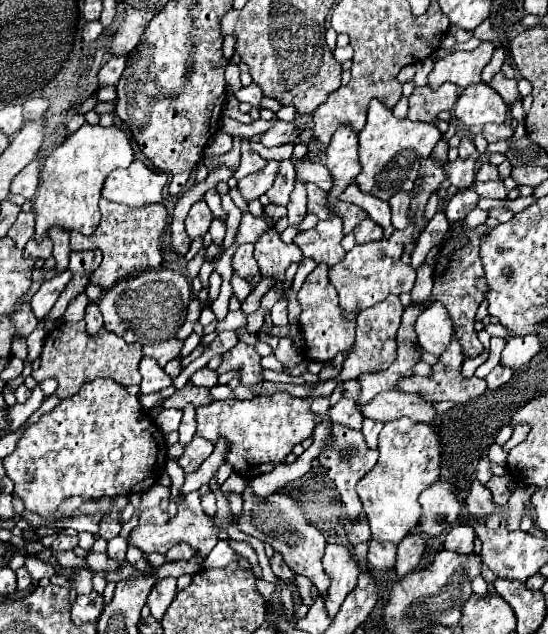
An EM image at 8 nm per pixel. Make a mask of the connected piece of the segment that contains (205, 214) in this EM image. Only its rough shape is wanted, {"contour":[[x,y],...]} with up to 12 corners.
{"contour":[[193,205],[185,225],[189,239],[203,237],[213,221],[207,205]]}

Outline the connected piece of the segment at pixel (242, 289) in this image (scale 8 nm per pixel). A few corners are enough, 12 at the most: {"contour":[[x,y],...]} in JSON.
{"contour":[[234,275],[233,293],[242,303],[251,291],[245,279]]}

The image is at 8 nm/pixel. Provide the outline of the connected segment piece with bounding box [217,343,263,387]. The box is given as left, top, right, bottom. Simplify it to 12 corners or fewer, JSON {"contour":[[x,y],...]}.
{"contour":[[237,343],[217,373],[239,369],[243,385],[263,381],[255,347]]}

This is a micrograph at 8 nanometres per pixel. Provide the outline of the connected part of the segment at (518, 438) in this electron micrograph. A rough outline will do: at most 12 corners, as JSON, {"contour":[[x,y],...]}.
{"contour":[[527,424],[513,428],[510,440],[503,445],[508,452],[525,439],[530,431]]}

